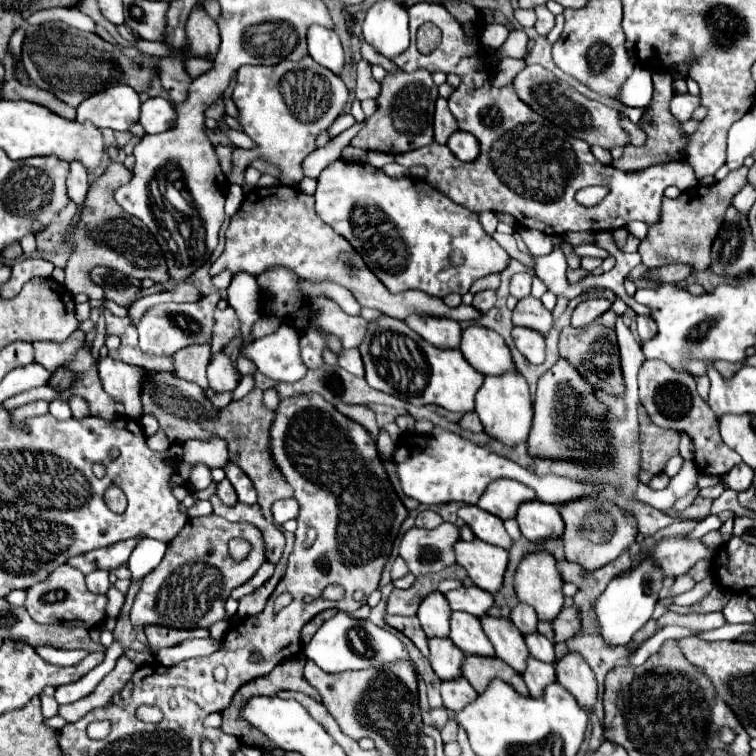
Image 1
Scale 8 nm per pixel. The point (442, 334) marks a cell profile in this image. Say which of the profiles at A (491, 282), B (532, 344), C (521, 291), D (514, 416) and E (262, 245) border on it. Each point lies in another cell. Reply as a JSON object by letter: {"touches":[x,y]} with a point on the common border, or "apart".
{"A":"apart","B":"apart","C":"apart","D":"apart","E":{"touches":[433,316]}}

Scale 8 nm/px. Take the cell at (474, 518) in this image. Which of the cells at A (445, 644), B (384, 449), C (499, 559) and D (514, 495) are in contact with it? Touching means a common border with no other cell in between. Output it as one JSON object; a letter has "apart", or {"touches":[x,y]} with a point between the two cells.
{"A":"apart","B":"apart","C":{"touches":[491,544]},"D":{"touches":[489,512]}}

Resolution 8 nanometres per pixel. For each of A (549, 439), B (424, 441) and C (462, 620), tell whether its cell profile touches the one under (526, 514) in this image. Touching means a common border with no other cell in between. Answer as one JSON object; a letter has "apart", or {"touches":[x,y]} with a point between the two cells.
{"A":"apart","B":{"touches":[545,502]},"C":"apart"}

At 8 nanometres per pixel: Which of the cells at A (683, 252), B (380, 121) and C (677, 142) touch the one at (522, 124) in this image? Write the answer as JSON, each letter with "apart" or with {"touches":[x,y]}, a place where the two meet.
{"A":{"touches":[660,213]},"B":{"touches":[417,69]},"C":{"touches":[646,166]}}

